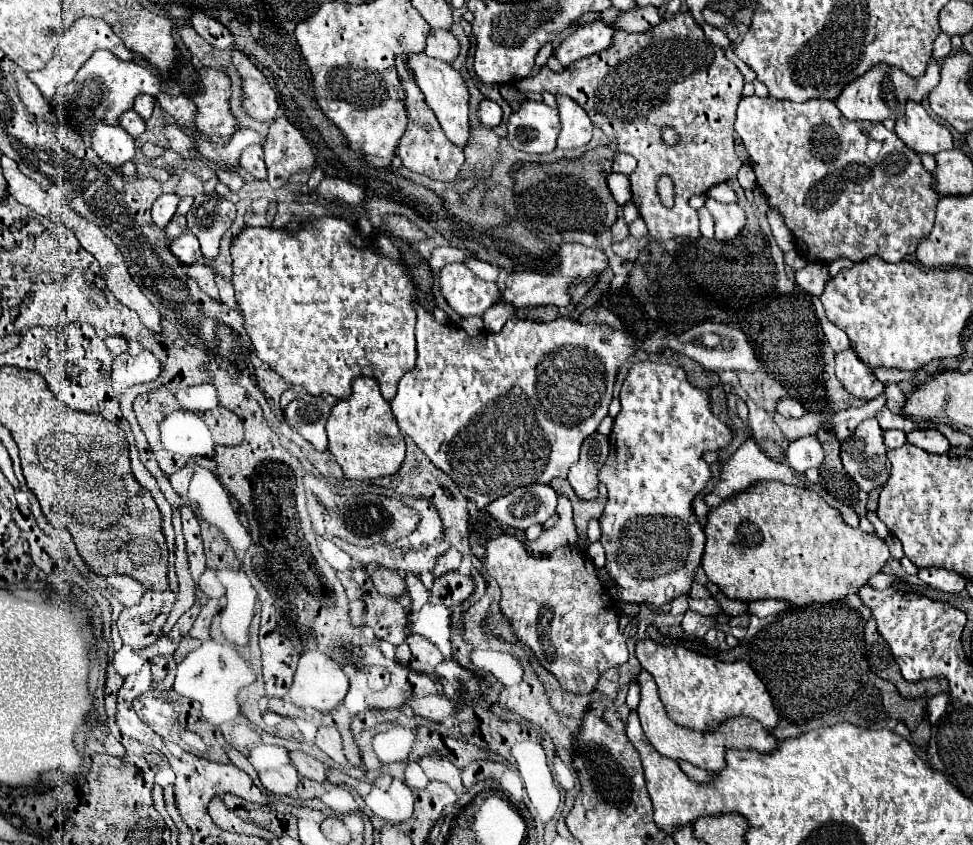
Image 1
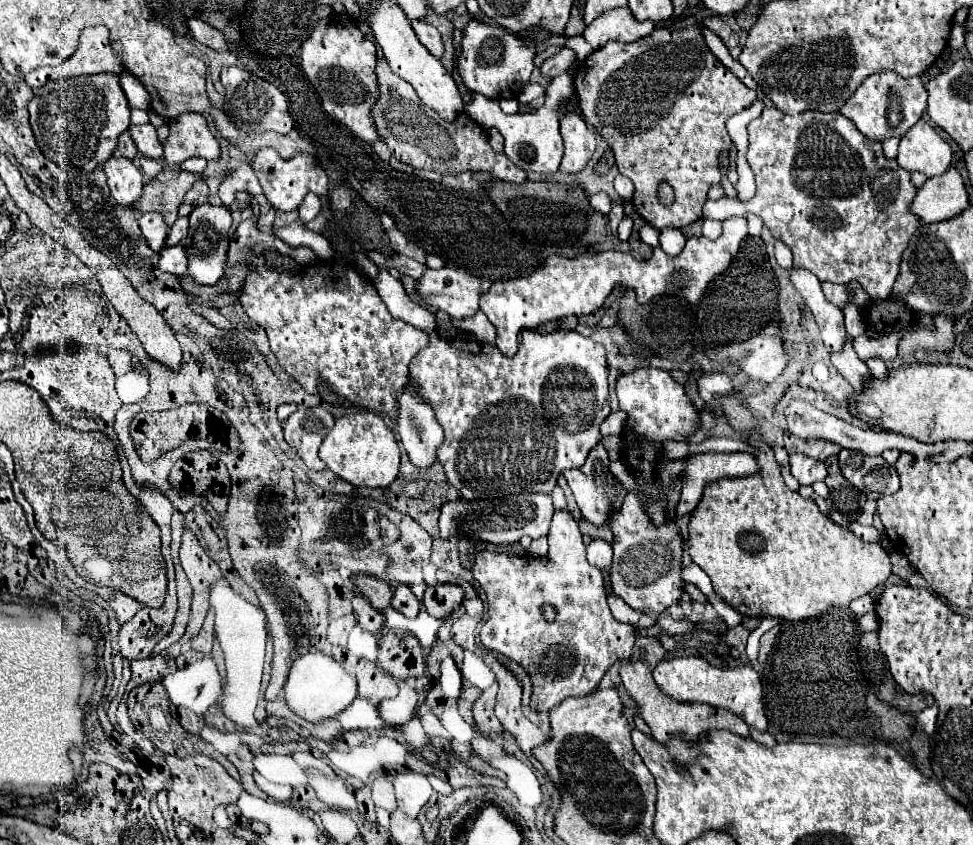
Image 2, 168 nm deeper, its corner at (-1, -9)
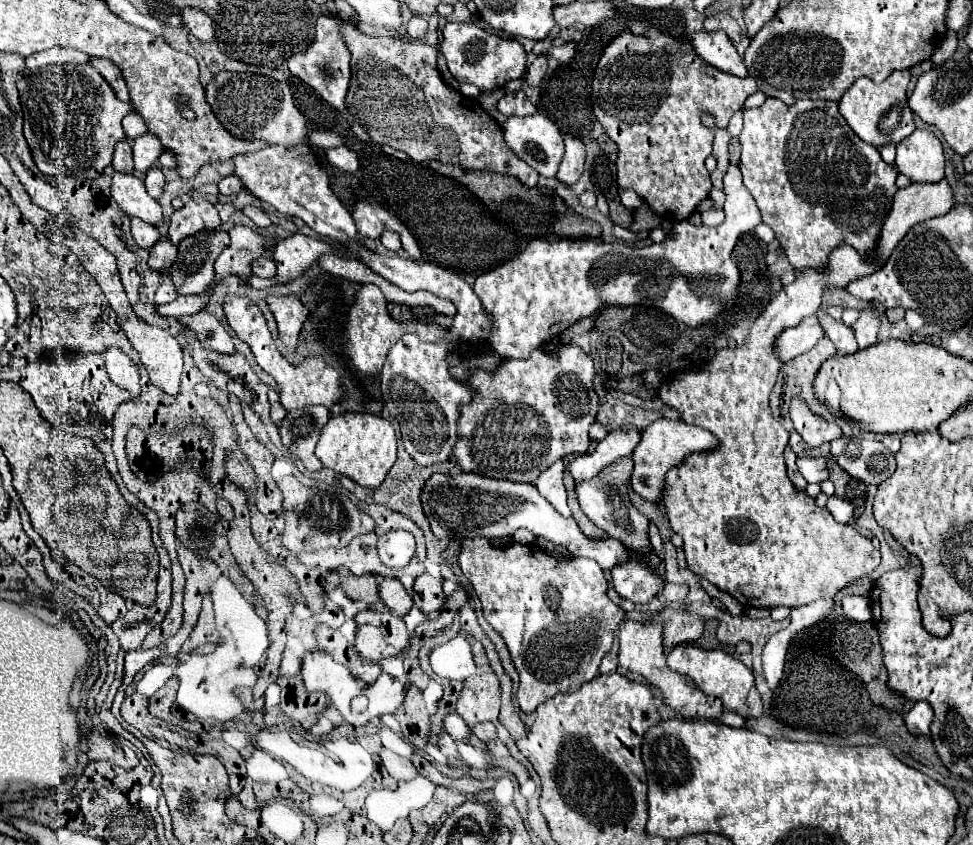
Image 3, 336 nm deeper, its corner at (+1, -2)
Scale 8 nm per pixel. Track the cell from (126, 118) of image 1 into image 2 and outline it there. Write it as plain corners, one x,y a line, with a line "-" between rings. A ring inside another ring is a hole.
129,131
121,133
119,143
117,143
117,149
119,149
119,155
121,155
121,157
125,157
125,159
129,159
129,161
135,159
135,155
137,155
137,147
135,147
135,143
131,141

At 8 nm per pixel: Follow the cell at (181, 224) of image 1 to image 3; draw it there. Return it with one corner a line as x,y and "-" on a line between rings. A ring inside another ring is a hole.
193,196
181,210
175,210
169,222
169,240
179,244
185,236
205,228
217,228
221,224
215,206
203,196

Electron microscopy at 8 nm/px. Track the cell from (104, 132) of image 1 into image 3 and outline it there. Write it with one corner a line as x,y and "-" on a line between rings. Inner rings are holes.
115,170
111,194
127,216
131,216
131,218
137,216
149,224
161,222
161,218
163,218
161,206
157,204
157,200
153,200
147,194
143,180
137,178
135,174
125,174
125,172

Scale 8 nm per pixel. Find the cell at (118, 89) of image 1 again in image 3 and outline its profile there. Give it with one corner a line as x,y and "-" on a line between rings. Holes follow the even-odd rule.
53,64
35,72
25,70
23,80
17,82
17,88
25,118
25,140
39,170
53,176
101,176
101,172
111,164
115,144
125,138
121,120
133,110
133,106
121,102
109,82
91,64

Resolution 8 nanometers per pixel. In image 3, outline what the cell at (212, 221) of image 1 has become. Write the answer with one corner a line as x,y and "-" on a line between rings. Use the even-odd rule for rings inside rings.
219,228
201,230
181,240
177,264
169,268
177,292
203,294
207,284
211,284
215,276
213,270
215,258
227,246
229,246
229,234

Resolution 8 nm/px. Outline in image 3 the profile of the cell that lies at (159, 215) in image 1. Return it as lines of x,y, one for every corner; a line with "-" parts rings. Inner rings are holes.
139,218
131,220
131,234
133,234
135,242
137,242
141,248
147,248
147,250
161,238
157,226
153,226
153,224
149,224
149,222
143,222
143,220
139,220

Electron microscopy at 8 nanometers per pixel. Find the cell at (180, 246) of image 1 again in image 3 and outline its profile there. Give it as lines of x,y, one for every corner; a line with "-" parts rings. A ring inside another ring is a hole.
161,238
153,248
151,248
151,256
149,256
149,266
153,270
165,272
169,270
177,260
177,246
169,240
169,238

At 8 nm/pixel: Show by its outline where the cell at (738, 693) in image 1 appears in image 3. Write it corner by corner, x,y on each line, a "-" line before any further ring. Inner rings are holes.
675,646
667,654
667,666
677,674
689,676
699,686
699,690
703,690
705,694
713,694
721,698
727,710
737,712
747,720
763,716
763,704
761,704
761,696
755,686
753,672
743,662
731,658
723,650
703,650
697,646

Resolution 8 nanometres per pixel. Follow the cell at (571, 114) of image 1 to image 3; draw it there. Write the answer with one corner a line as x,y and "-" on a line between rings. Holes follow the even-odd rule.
565,134
563,140
565,140
565,154
563,154
557,178
563,184
575,184
579,180
579,176
583,174
583,164
585,164
585,156
587,156
585,144
581,138
569,136
569,134

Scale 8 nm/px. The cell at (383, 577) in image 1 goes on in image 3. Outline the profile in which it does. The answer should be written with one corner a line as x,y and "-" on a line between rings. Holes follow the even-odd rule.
339,568
337,572
341,576
341,586
351,600
361,600
369,606
381,600
379,598
379,580
375,578
375,574
355,576
349,568

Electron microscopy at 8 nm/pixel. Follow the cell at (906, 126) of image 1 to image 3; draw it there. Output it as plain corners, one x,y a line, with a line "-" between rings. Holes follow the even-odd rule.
915,130
911,136
901,140
897,144
897,158
895,158
897,170
911,178
911,182
937,182
943,178
945,168
945,156
943,156
943,144
941,140
929,132
929,130

